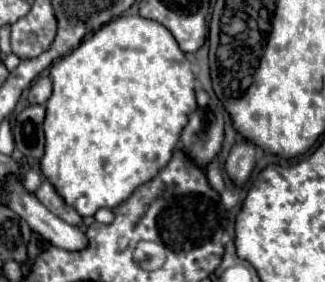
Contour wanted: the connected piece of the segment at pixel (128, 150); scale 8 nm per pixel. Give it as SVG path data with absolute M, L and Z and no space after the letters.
M120 16L104 24L76 50L58 60L50 70L50 78L54 92L46 104L46 152L40 166L42 174L80 216L94 216L98 208L114 208L136 186L152 180L172 158L188 114L196 110L192 64L168 28L142 16Z

